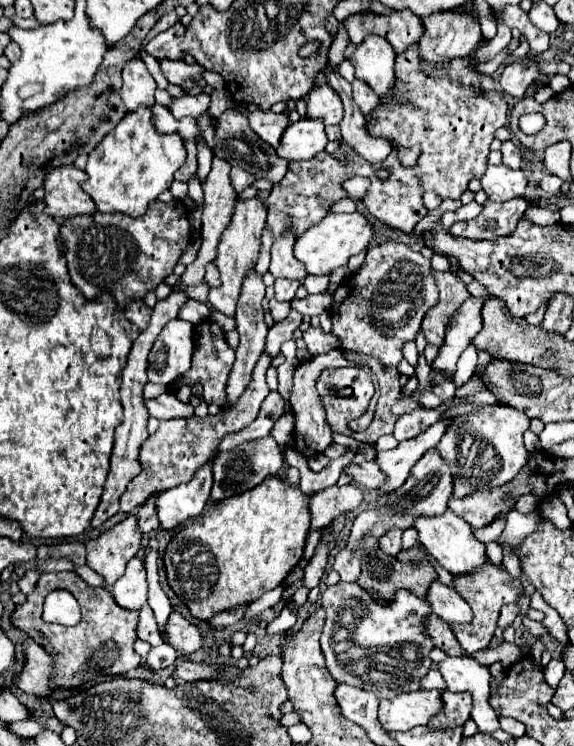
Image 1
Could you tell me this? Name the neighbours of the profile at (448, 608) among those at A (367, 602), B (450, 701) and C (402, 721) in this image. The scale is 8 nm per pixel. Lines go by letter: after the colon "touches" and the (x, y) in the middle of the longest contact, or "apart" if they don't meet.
A: touches (429, 604)
B: apart
C: apart

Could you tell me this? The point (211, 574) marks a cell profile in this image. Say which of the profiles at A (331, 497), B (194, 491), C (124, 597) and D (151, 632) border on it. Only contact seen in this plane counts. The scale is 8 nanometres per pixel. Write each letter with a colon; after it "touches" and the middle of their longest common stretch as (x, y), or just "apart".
A: touches (310, 511)
B: touches (199, 515)
C: apart
D: apart

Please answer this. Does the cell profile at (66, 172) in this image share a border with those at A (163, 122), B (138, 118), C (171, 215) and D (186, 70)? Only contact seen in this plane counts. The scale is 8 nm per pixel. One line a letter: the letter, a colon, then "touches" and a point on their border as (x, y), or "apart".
A: apart
B: touches (87, 193)
C: touches (80, 214)
D: apart

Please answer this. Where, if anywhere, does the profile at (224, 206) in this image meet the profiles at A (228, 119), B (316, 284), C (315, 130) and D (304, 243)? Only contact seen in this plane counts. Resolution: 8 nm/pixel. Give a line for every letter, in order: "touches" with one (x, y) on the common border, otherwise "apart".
A: touches (225, 160)
B: apart
C: apart
D: apart

